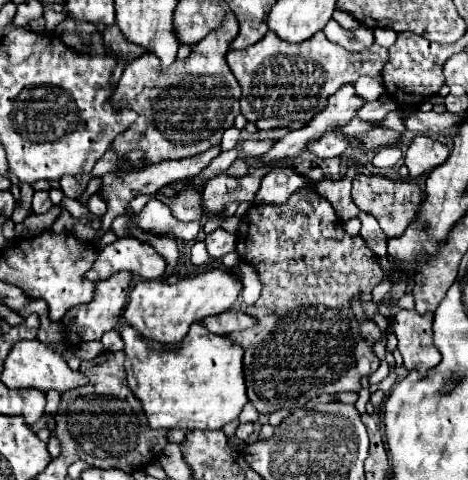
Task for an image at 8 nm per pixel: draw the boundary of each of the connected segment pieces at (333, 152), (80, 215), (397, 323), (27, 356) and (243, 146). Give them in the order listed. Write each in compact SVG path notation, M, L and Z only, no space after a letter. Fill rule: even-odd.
M327 133L325 137L321 137L319 141L313 141L313 145L309 147L309 151L321 159L327 159L327 157L339 157L345 149L351 147L351 141L341 135L341 133Z
M63 199L61 207L65 207L65 209L75 217L75 219L85 219L85 217L89 215L87 205L81 205L81 203L75 201L75 199Z
M401 309L393 321L393 333L397 335L397 349L403 357L403 365L419 369L421 373L433 369L441 361L441 353L433 345L431 313L417 313L415 309Z
M19 341L13 345L13 349L9 351L5 365L3 365L3 373L1 373L1 383L7 385L9 389L39 389L43 393L47 393L49 389L55 391L69 391L69 389L77 389L87 385L87 379L79 373L79 371L71 371L67 361L59 355L53 353L49 349L49 345L35 341Z
M245 139L239 143L239 149L241 153L251 159L251 157L261 157L265 151L269 151L273 145L271 139L265 139L265 141L253 141L253 139Z

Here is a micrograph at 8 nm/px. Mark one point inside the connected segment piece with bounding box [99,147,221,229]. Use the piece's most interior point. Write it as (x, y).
(117, 189)

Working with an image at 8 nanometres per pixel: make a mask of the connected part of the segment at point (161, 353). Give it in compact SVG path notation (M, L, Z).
M203 323L191 325L187 337L175 347L163 347L155 341L147 341L135 333L129 325L121 329L125 341L125 371L133 395L141 401L145 417L151 429L221 429L225 423L239 417L245 407L247 393L243 381L243 349L227 337L215 335L205 329Z

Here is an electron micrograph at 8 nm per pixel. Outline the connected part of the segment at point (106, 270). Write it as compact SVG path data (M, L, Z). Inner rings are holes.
M119 237L115 243L99 251L99 257L85 277L95 283L117 271L129 271L143 279L161 279L165 273L165 259L145 241L135 237Z

